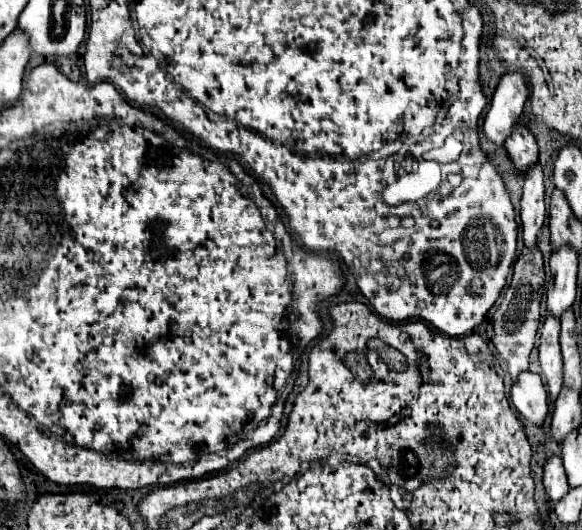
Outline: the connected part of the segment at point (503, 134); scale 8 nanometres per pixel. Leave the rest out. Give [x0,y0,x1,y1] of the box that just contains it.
[483,72,527,146]

